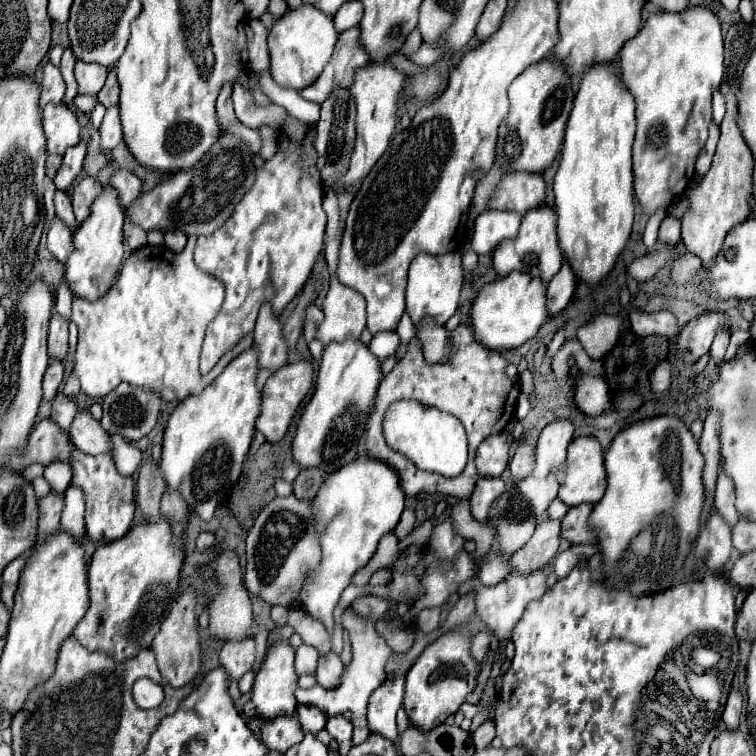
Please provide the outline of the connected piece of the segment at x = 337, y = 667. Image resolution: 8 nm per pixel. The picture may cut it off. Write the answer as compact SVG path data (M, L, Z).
M327 652L325 656L319 658L319 666L315 670L315 676L317 676L317 682L325 688L333 688L333 686L339 686L341 684L341 674L343 674L345 666L339 658L339 654L335 652Z

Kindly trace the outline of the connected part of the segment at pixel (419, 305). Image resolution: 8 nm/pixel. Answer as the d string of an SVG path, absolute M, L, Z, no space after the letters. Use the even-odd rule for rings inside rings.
M451 252L439 258L429 254L421 254L413 260L409 268L409 282L407 282L407 314L413 318L415 324L421 324L425 318L431 318L435 324L443 326L457 310L459 290L463 284L463 270L461 270L461 252Z

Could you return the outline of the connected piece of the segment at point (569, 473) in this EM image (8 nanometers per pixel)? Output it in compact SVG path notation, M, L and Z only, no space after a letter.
M575 438L569 444L565 460L565 478L559 488L559 498L567 506L583 502L597 504L607 488L603 450L597 438Z

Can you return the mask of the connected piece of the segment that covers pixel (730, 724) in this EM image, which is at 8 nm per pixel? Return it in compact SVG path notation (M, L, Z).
M731 690L727 704L725 704L725 712L723 712L723 722L729 730L737 730L739 728L739 716L741 716L741 708L743 708L743 696L739 690Z

